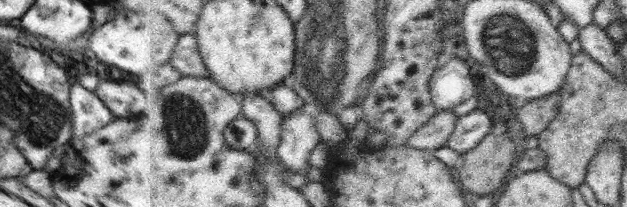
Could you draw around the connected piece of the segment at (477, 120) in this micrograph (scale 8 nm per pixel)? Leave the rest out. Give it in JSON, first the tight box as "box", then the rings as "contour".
{"box":[448,109,493,157],"contour":[[[475,109],[460,117],[457,130],[450,138],[448,147],[456,150],[462,157],[478,148],[486,136],[493,131],[493,120],[485,110]]]}

